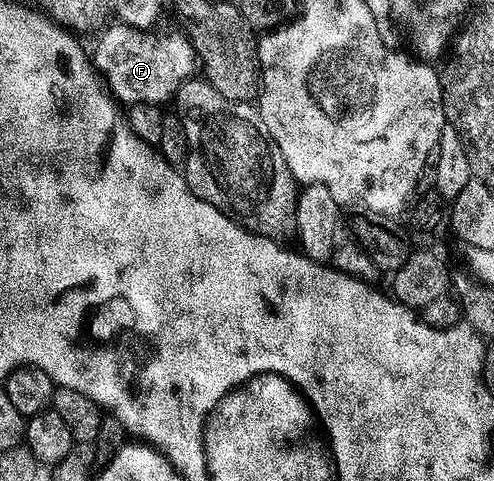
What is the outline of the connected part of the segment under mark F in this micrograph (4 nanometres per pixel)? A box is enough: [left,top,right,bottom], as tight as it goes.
[94,24,198,106]

